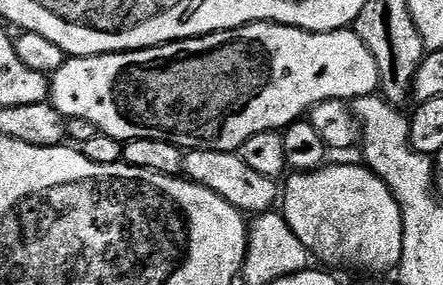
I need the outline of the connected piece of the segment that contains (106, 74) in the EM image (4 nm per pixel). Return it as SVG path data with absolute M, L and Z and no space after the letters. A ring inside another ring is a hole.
M259 21L253 25L243 25L237 29L227 29L217 33L207 33L201 37L191 37L185 41L171 41L165 45L155 45L149 49L129 49L127 53L103 53L97 57L68 57L57 73L50 77L50 103L63 115L74 119L86 119L97 131L113 137L121 143L138 139L158 139L176 145L182 151L236 153L246 139L259 133L284 131L289 125L299 122L308 110L323 101L355 102L368 99L379 90L380 72L374 55L366 47L363 39L351 28L335 29L329 33L311 33L305 29L295 29L289 25L275 25L272 21Z

